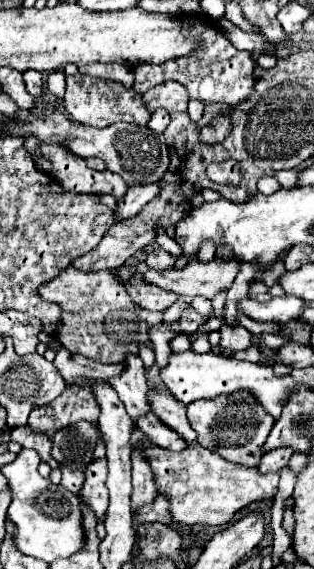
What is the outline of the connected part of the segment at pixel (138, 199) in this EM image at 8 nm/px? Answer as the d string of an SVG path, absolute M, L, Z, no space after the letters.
M147 183L143 187L131 187L127 195L119 201L119 209L115 211L117 219L129 219L135 217L149 201L153 201L159 195L161 185L159 183Z

